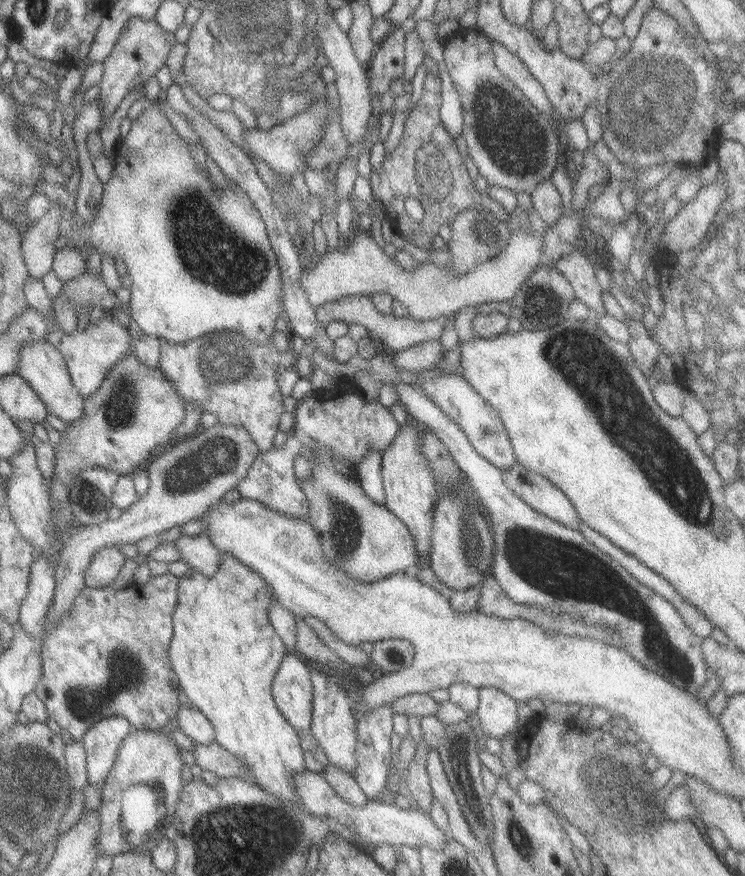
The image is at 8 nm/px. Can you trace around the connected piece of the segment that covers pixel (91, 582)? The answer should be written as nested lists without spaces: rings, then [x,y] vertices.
[[[109,545],[94,550],[83,569],[83,584],[89,588],[103,588],[112,584],[126,558],[117,546]]]

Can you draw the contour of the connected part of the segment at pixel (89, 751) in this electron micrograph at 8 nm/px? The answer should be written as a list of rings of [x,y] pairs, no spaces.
[[[110,716],[94,722],[83,733],[79,741],[82,744],[85,755],[87,786],[97,787],[100,790],[104,776],[107,774],[107,771],[110,770],[116,757],[117,747],[122,741],[122,738],[130,730],[132,730],[132,728],[125,718]]]

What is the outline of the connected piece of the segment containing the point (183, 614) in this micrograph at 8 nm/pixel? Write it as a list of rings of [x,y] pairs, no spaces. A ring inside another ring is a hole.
[[[224,553],[213,576],[203,576],[193,569],[190,575],[178,579],[171,619],[173,632],[167,654],[178,687],[187,697],[187,705],[203,713],[211,723],[212,741],[236,756],[249,781],[261,790],[278,802],[298,805],[292,776],[306,771],[298,732],[281,716],[270,693],[273,676],[283,655],[287,654],[268,621],[266,608],[271,599],[270,590],[262,578],[231,554]]]

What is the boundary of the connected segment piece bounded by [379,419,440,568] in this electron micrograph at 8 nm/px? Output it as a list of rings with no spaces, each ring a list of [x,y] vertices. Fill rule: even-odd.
[[[408,419],[405,424],[399,426],[395,439],[391,440],[388,448],[380,454],[380,477],[384,492],[383,506],[399,521],[405,525],[405,529],[413,539],[416,548],[417,566],[428,566],[429,542],[431,539],[432,512],[439,497],[439,489],[434,485],[431,471],[427,469],[427,463],[419,451],[419,436],[422,428]]]

